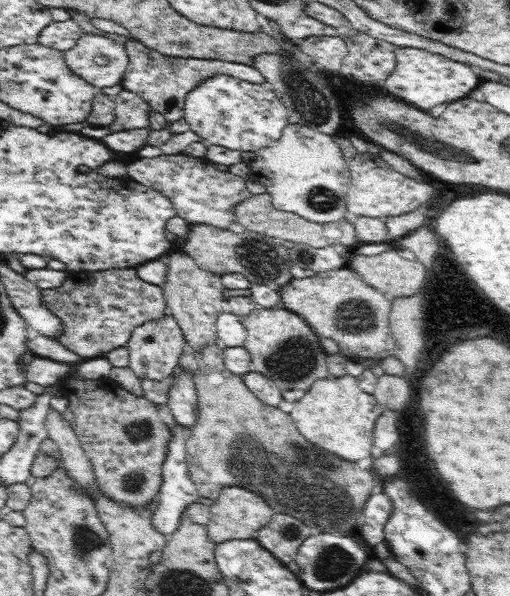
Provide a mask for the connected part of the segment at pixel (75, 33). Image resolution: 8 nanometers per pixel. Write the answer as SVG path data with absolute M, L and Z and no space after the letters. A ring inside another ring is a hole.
M70 18L68 21L54 21L47 25L40 31L37 42L64 52L72 49L82 37L82 34L82 27Z

